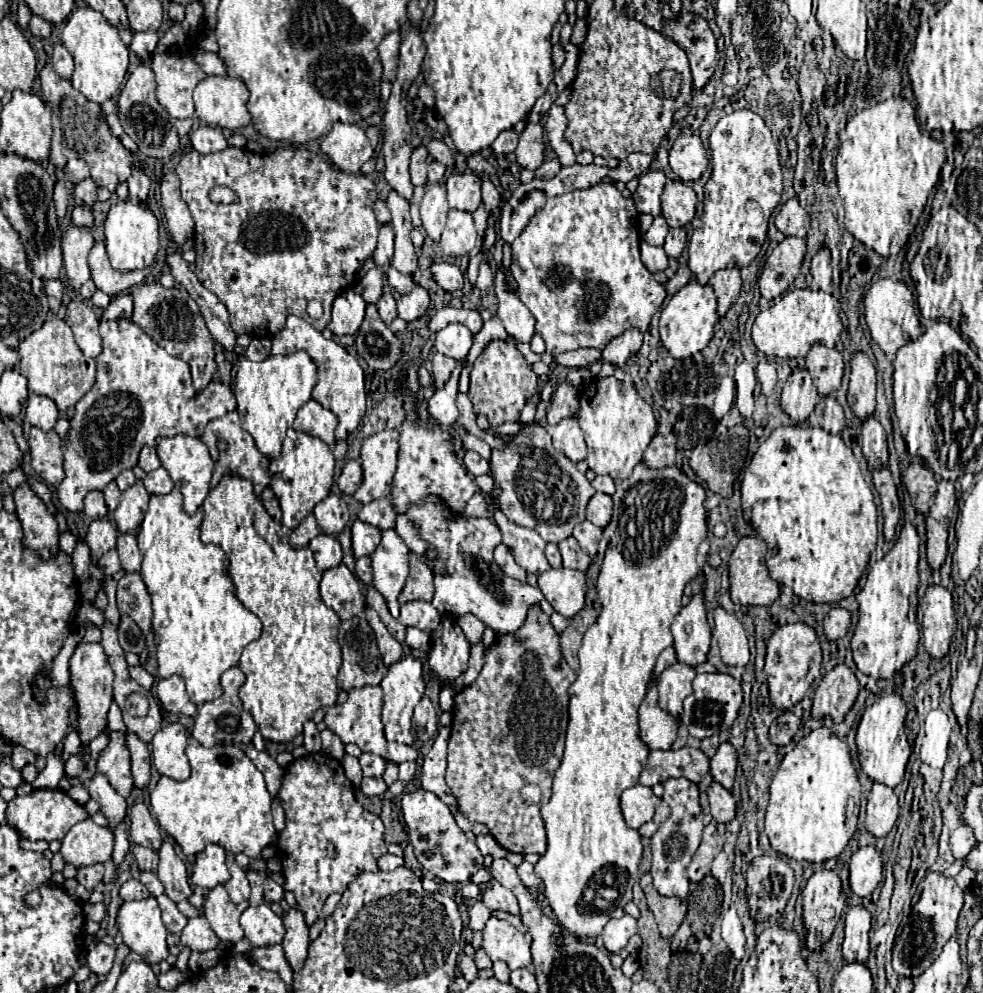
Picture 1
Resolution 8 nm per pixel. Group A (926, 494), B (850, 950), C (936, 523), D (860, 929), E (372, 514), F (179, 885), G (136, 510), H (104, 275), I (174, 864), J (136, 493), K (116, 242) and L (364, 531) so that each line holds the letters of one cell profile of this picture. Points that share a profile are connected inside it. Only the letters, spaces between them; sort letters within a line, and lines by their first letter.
A
B D
C
E
F I
G J
H
K
L

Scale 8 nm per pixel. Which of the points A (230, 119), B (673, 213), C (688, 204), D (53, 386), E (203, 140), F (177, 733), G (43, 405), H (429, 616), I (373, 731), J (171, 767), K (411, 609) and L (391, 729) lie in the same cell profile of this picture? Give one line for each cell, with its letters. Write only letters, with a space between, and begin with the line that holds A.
A
B C
D
E
F J
G
H K
I
L

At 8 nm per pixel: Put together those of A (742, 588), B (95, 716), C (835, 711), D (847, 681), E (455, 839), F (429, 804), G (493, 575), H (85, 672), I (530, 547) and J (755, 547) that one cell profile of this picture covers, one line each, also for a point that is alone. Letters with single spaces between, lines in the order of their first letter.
A J
B H
C D
E F
G
I

